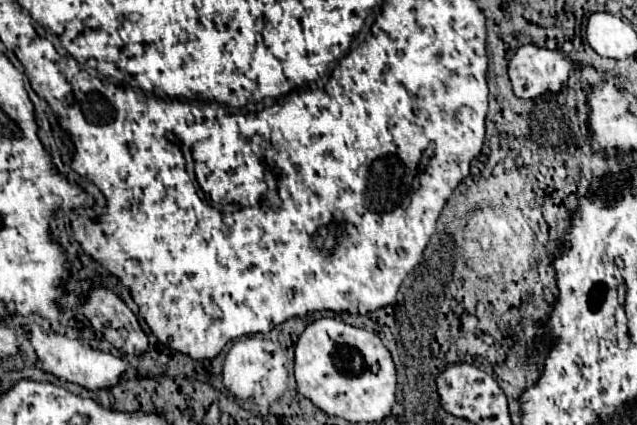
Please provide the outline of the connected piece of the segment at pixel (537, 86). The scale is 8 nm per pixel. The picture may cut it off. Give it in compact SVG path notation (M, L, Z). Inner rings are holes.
M525 45L509 61L509 79L517 97L535 99L545 91L561 91L573 67L577 63L559 51Z

